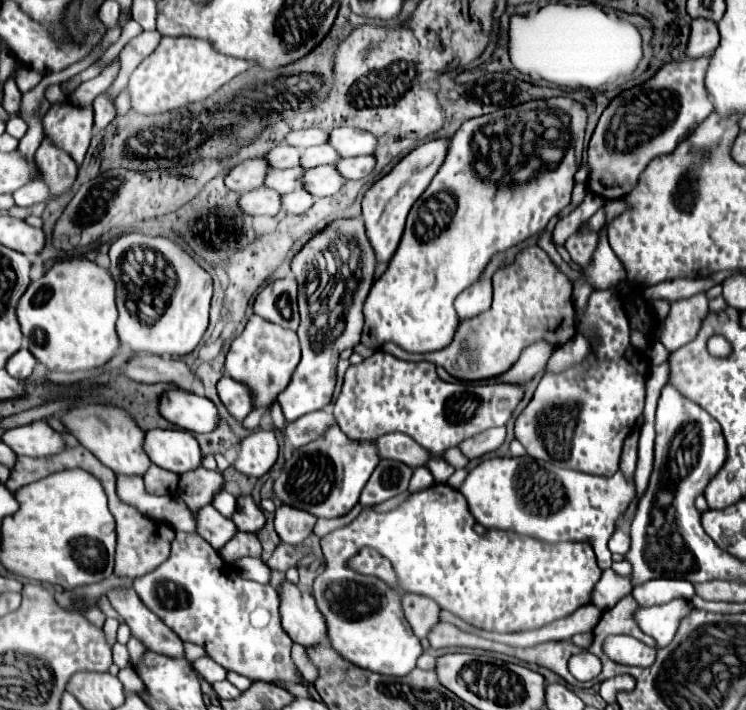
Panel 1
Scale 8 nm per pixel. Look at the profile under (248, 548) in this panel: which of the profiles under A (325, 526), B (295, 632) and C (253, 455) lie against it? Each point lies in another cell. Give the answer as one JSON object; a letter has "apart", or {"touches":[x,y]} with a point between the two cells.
{"A":"apart","B":"apart","C":"apart"}

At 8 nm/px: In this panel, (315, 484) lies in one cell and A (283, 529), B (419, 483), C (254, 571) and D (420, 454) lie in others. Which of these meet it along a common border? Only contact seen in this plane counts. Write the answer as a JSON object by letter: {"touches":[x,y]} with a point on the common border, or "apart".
{"A":{"touches":[301,509]},"B":"apart","C":"apart","D":{"touches":[376,450]}}

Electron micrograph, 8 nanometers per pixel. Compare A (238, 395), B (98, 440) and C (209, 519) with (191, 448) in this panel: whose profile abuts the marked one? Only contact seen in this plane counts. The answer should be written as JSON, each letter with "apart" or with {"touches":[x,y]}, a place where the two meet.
{"A":"apart","B":{"touches":[144,449]},"C":"apart"}

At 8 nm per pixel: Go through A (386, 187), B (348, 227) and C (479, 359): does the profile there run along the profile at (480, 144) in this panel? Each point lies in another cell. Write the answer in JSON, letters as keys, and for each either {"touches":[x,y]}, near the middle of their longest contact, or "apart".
{"A":{"touches":[418,198]},"B":{"touches":[363,315]},"C":{"touches":[426,352]}}

